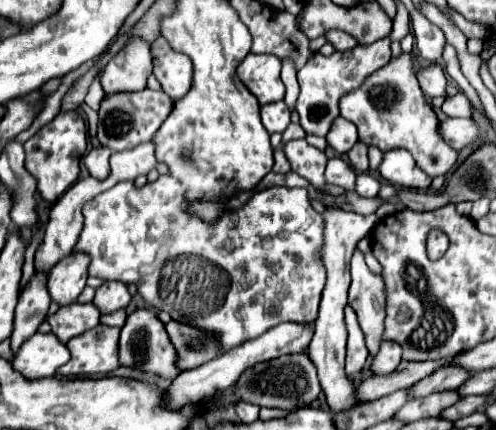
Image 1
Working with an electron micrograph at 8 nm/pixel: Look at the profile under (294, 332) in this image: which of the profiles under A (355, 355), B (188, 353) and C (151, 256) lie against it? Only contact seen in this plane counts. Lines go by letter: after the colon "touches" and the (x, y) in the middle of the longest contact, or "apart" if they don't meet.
A: apart
B: touches (201, 364)
C: touches (266, 331)

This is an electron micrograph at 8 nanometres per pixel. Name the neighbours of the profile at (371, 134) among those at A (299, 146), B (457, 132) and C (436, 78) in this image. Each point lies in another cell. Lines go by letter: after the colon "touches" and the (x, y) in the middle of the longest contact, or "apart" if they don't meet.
A: apart
B: touches (443, 138)
C: touches (420, 87)

